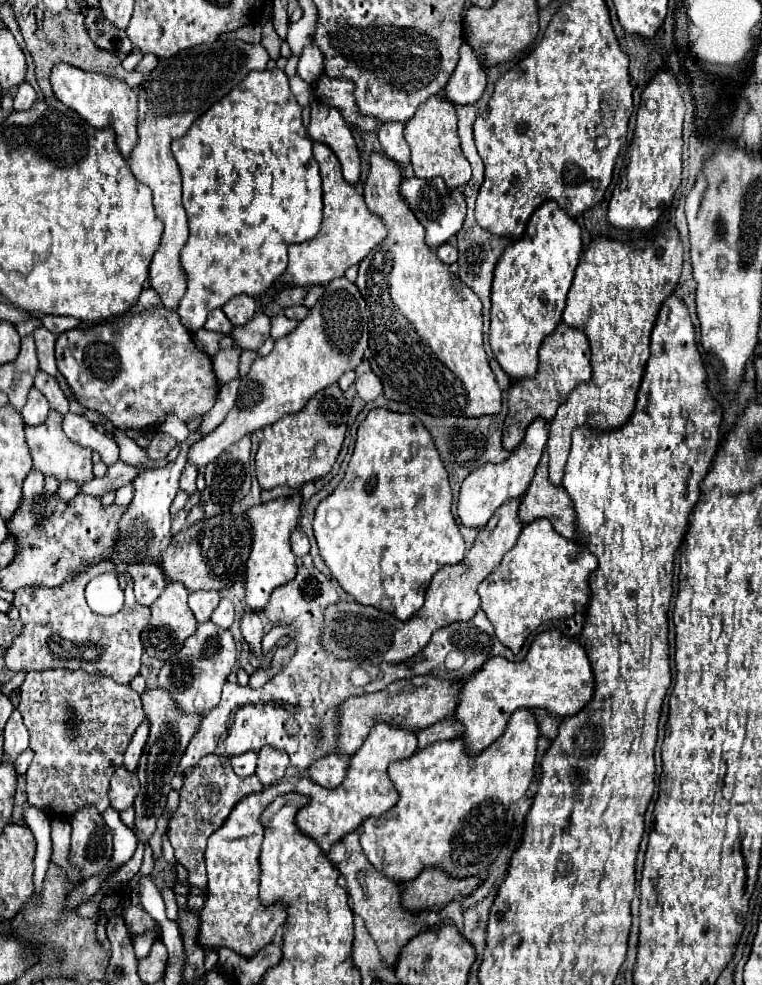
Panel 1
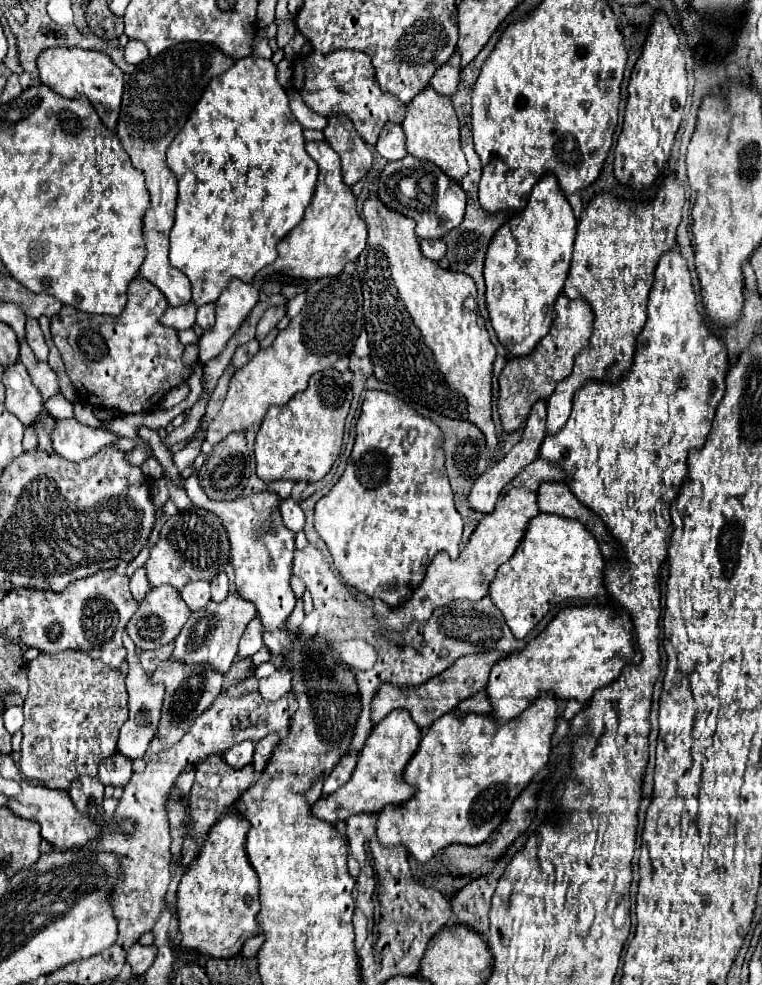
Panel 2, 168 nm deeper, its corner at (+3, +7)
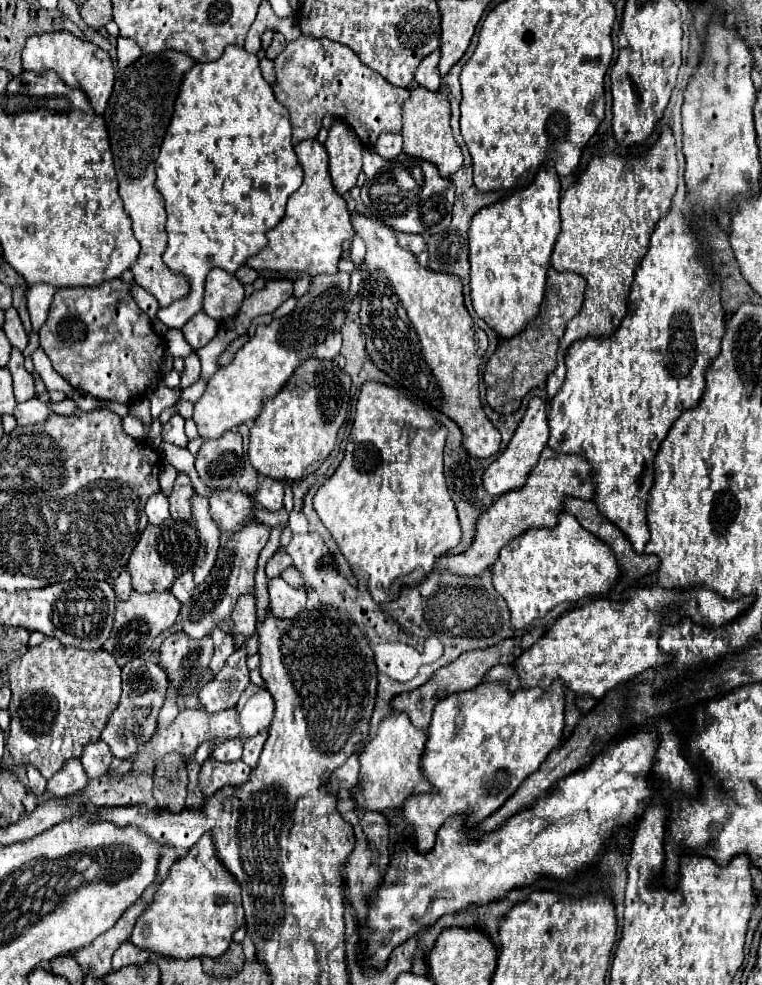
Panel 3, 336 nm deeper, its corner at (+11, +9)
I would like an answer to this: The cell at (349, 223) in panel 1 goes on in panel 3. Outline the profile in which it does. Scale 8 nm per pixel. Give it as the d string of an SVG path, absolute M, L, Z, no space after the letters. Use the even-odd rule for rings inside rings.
M303 140L295 146L295 154L299 158L299 164L305 170L305 180L301 184L301 188L289 198L287 202L287 214L283 216L283 220L279 222L279 226L275 226L273 230L267 232L269 236L269 244L255 254L255 258L247 260L247 266L251 266L253 270L277 270L277 272L301 272L301 274L309 274L309 276L317 276L317 274L335 274L337 272L337 262L343 254L343 242L351 242L355 236L355 230L351 226L349 220L349 210L347 204L343 200L343 196L335 190L331 176L329 176L329 156L323 144L319 144L317 140Z

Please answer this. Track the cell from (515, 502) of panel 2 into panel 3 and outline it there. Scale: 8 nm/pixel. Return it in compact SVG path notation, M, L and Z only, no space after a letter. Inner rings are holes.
M545 448L539 456L537 466L529 474L531 476L521 488L505 492L493 502L493 506L485 514L481 514L481 518L475 524L473 544L463 554L437 558L435 562L437 570L441 572L447 570L447 572L453 572L465 578L475 578L497 562L499 550L507 546L513 538L525 534L531 528L555 526L555 518L561 512L563 496L573 496L573 498L583 498L583 500L593 498L593 484L589 480L589 464L585 458L579 458L573 454L551 452L549 448Z

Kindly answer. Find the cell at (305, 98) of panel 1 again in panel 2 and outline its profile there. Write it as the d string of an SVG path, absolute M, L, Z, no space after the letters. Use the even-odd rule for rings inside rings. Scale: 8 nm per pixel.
M291 90L289 92L289 106L291 106L291 112L293 116L301 122L303 128L313 128L313 130L323 130L327 126L327 118L321 116L321 114L315 114L313 110L309 110L303 100L301 100L301 94L297 90Z

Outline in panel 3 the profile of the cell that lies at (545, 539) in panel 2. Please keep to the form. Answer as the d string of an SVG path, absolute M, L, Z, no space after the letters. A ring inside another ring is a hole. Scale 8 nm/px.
M563 512L559 514L555 528L527 530L527 534L511 540L501 550L491 572L495 590L509 606L511 626L523 630L561 602L605 594L617 578L617 562L605 542L585 530L575 516Z

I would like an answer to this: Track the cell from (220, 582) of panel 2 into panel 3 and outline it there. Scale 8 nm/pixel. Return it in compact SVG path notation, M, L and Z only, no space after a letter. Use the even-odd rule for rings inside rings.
M195 494L191 498L191 512L193 512L195 526L199 530L199 542L201 542L201 554L199 554L199 560L193 566L193 574L195 574L195 582L201 584L201 582L205 582L211 568L215 566L221 532L217 530L215 522L211 522L211 516L209 516L209 510L207 510L207 498Z

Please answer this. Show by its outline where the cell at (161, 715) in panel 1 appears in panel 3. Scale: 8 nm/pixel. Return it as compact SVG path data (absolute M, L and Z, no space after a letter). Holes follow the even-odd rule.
M183 632L169 634L161 644L161 656L159 666L167 672L171 688L181 696L191 696L201 688L201 676L209 670L209 662L213 658L213 642L211 638L205 638L203 642L189 642L189 638Z

